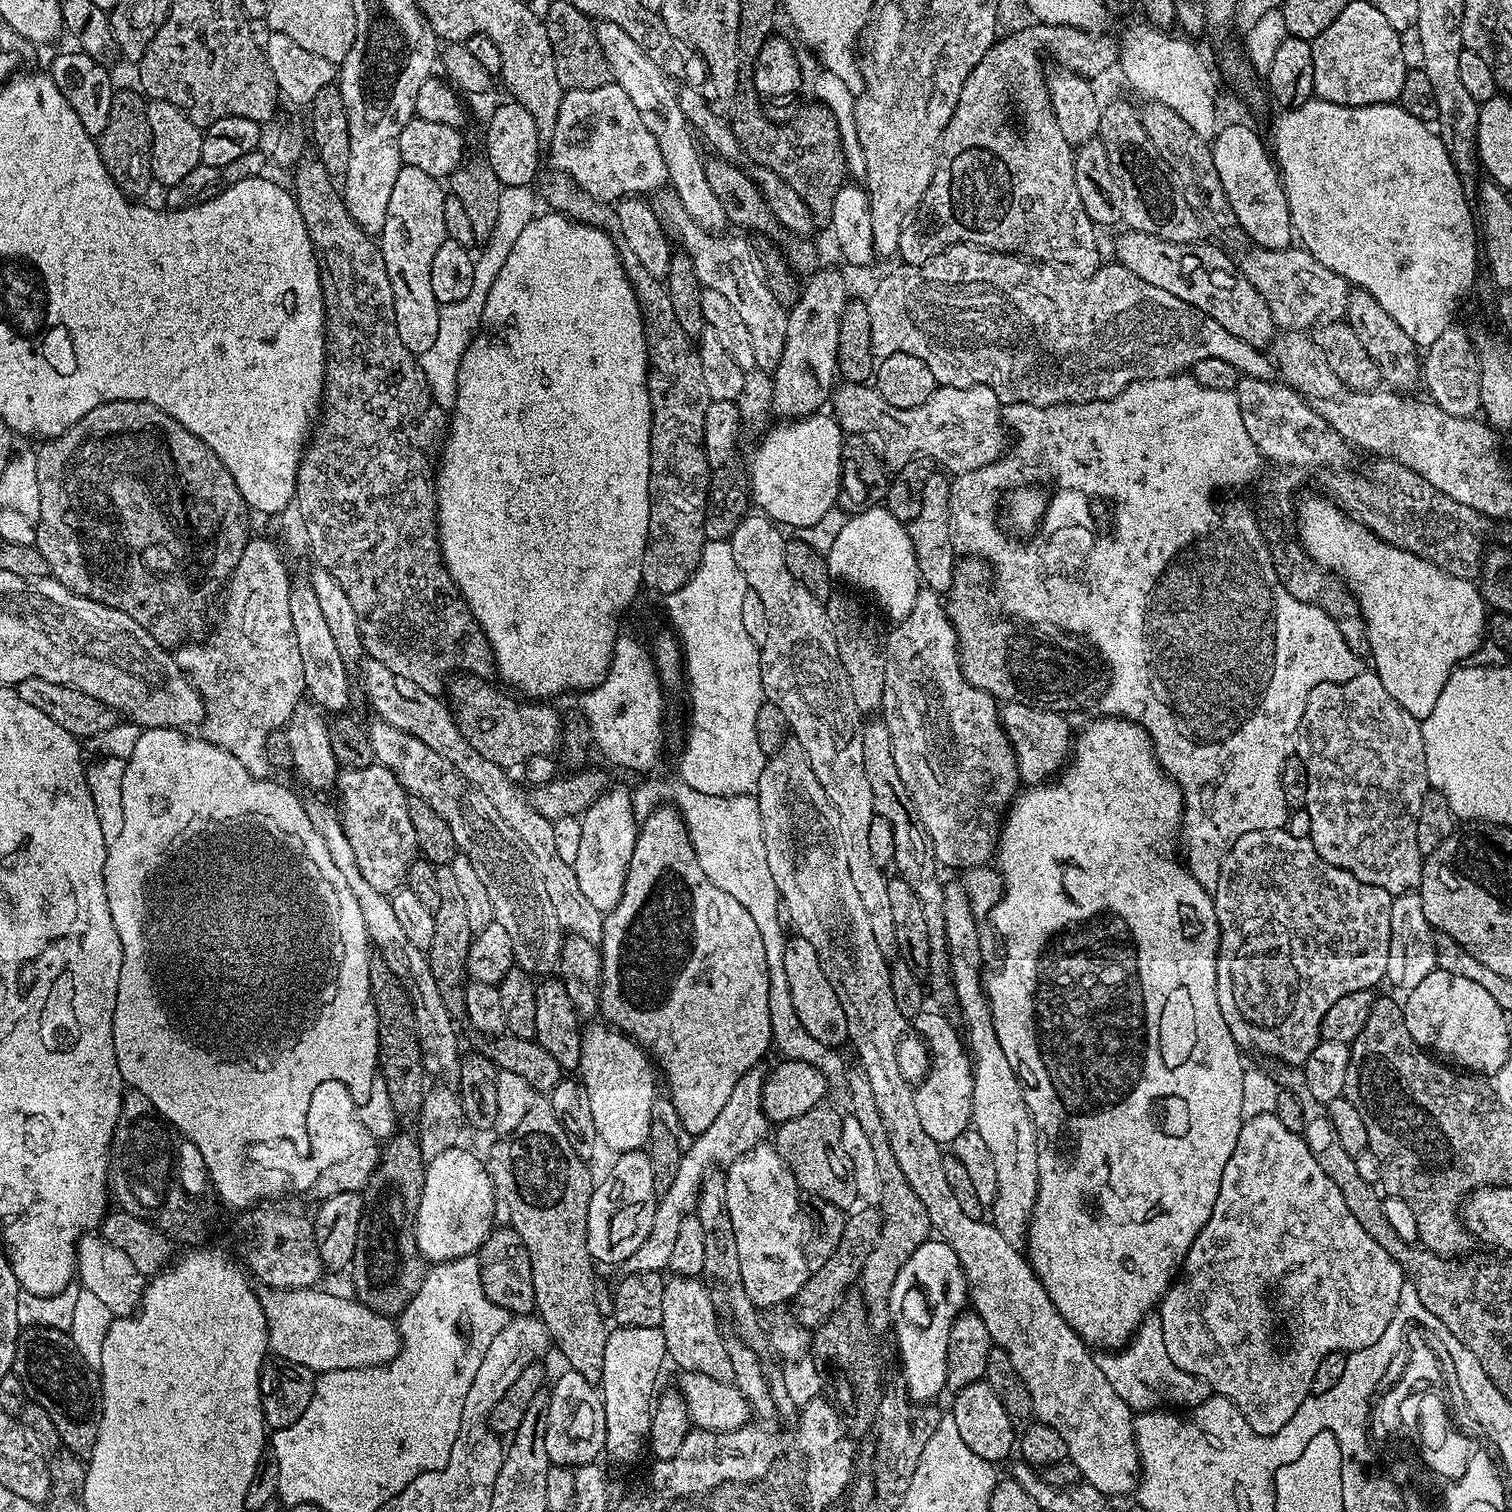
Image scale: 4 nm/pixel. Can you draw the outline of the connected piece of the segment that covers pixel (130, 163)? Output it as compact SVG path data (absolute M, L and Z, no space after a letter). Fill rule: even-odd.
M124 88L113 91L110 102L110 119L106 130L98 137L100 157L116 185L129 198L140 198L148 187L153 187L152 135L148 121L148 105L139 91Z

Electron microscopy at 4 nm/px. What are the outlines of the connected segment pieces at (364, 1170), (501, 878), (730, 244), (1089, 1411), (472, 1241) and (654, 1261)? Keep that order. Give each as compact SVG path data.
M324 1092L320 1100L312 1100L312 1132L319 1137L319 1157L321 1159L321 1177L317 1189L324 1197L324 1192L342 1194L340 1188L350 1188L353 1192L363 1193L364 1187L370 1182L376 1164L380 1160L381 1145L362 1126L358 1115L357 1101L344 1092Z
M383 722L369 727L367 734L375 763L390 770L409 796L422 798L422 802L450 826L457 849L471 858L478 878L482 878L486 886L486 894L490 894L495 923L510 934L515 967L533 978L547 977L551 973L548 971L551 968L553 971L560 963L562 929L546 885L542 883L542 873L534 866L534 854L526 850L526 842L502 822L502 814L494 810L490 798L469 786L456 767L446 762L442 754L434 754L426 742L418 742L414 734L406 734L406 730Z
M671 188L659 189L650 203L669 239L694 262L701 287L718 291L718 294L729 299L734 310L741 315L742 322L746 323L746 330L750 333L750 342L753 343L756 368L766 371L766 374L775 371L785 345L788 313L764 283L763 272L760 271L751 243L746 238L744 240L738 237L741 236L738 234L724 237L724 234L711 234L698 226L690 214L686 213L681 198Z
M799 750L788 752L784 757L769 755L765 759L762 778L758 778L758 790L754 795L758 802L760 817L762 818L762 838L766 842L766 862L770 862L770 874L774 874L774 886L778 886L778 890L780 891L783 911L786 913L787 919L789 916L792 919L793 926L796 927L794 929L795 935L806 938L806 942L810 942L810 946L814 946L814 951L818 954L818 962L822 966L822 974L826 974L826 982L830 982L830 986L834 986L834 994L838 994L838 1002L842 1006L844 1013L846 1013L848 1040L850 1041L850 1045L852 1044L853 1050L856 1051L856 1056L860 1059L861 1066L864 1067L861 1069L863 1075L867 1076L870 1082L870 1090L874 1090L874 1102L878 1105L878 1114L882 1114L882 1126L886 1126L886 1138L890 1142L890 1150L894 1150L894 1158L898 1162L898 1166L902 1166L902 1174L906 1174L906 1182L910 1182L910 1187L914 1189L914 1194L918 1194L918 1198L922 1198L922 1206L926 1206L926 1214L930 1214L933 1233L939 1239L945 1240L954 1250L954 1254L958 1254L958 1262L962 1266L964 1277L968 1279L971 1307L982 1318L986 1330L990 1330L990 1338L993 1345L1006 1350L1006 1354L1010 1354L1010 1362L1014 1362L1014 1370L1018 1370L1022 1382L1026 1382L1026 1390L1030 1390L1033 1417L1039 1423L1050 1426L1054 1430L1058 1430L1058 1434L1062 1434L1062 1442L1066 1442L1068 1459L1074 1462L1074 1466L1078 1466L1081 1477L1087 1483L1093 1484L1102 1495L1115 1498L1115 1496L1124 1496L1127 1492L1128 1495L1135 1493L1141 1475L1140 1455L1136 1449L1136 1435L1134 1434L1133 1409L1129 1408L1126 1402L1122 1402L1122 1398L1118 1398L1118 1393L1110 1387L1110 1382L1106 1382L1106 1374L1102 1374L1102 1370L1098 1370L1089 1345L1085 1344L1081 1336L1066 1323L1062 1318L1062 1314L1058 1314L1054 1302L1050 1302L1050 1298L1046 1294L1042 1282L1036 1277L1035 1272L1033 1272L1025 1253L1019 1248L1010 1246L1010 1242L1006 1242L1006 1238L1002 1238L1002 1234L998 1234L996 1227L987 1219L975 1220L974 1218L969 1218L967 1214L962 1214L958 1201L954 1199L954 1193L950 1191L950 1186L946 1183L946 1173L942 1171L942 1158L945 1153L942 1151L941 1145L936 1144L930 1138L930 1135L926 1134L926 1131L923 1130L921 1119L918 1118L918 1113L915 1109L915 1091L913 1085L908 1085L907 1078L900 1073L900 1039L904 1036L906 1017L902 1014L902 1010L898 1010L898 1006L894 1002L890 966L888 962L884 962L886 960L886 953L878 946L873 932L870 931L870 918L866 914L866 906L862 906L862 898L858 898L858 889L855 888L854 878L850 874L850 841L844 830L842 814L838 814L838 810L834 810L830 798L826 798L826 790L822 790L818 778L814 778L814 770L808 772L808 769L810 769L808 761L804 759L803 752Z
M456 1145L442 1151L425 1167L422 1198L416 1211L416 1247L431 1263L475 1255L490 1235L498 1197L485 1161Z
M757 1066L750 1069L742 1078L738 1078L738 1086L730 1094L726 1106L705 1132L691 1141L692 1145L683 1149L678 1174L674 1174L674 1182L670 1182L670 1190L666 1190L656 1201L654 1210L654 1226L650 1226L650 1234L646 1234L646 1242L638 1246L638 1250L622 1265L627 1275L639 1272L663 1273L668 1268L670 1253L674 1250L674 1238L678 1234L680 1220L689 1215L696 1207L700 1196L700 1183L705 1176L717 1166L732 1164L742 1154L765 1143L770 1136L770 1121L762 1110L762 1090L764 1089L765 1069Z

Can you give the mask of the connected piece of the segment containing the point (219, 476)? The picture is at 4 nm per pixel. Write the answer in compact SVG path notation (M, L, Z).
M141 400L106 402L90 410L86 418L82 418L74 426L67 428L61 436L45 439L41 444L44 445L36 452L40 515L34 521L36 525L35 545L42 554L42 558L46 558L46 566L51 579L74 594L90 598L107 608L122 610L130 618L134 618L134 622L138 622L142 630L146 630L157 642L169 650L185 643L191 637L188 635L199 626L200 615L203 614L208 600L214 599L216 591L219 588L221 591L232 576L250 539L250 533L248 533L250 509L248 503L242 498L238 490L238 482L234 482L230 470L226 470L218 454L214 454L214 450L210 450L210 446L206 446L202 438L190 434L190 430L186 430L182 422L170 418L170 414L158 410L158 406Z

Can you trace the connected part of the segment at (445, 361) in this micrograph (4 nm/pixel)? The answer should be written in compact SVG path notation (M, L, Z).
M501 187L498 198L498 222L494 222L494 230L488 235L487 240L483 241L481 248L484 249L481 250L480 256L478 252L474 259L474 283L470 285L466 298L458 298L458 302L441 304L438 314L438 338L434 341L434 346L430 346L430 350L426 350L418 357L422 374L426 374L426 382L430 386L432 400L446 410L456 405L458 370L462 354L466 354L470 342L480 331L482 310L486 310L486 294L490 294L490 286L494 286L494 278L498 278L498 274L502 271L502 265L506 263L514 242L518 242L522 230L526 230L526 226L530 226L530 222L538 215L536 200L538 204L537 193L531 187Z

